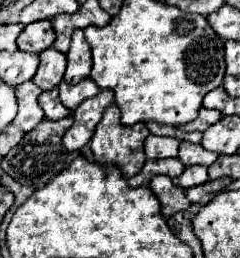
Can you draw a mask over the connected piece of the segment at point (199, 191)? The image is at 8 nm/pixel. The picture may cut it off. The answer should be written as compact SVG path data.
M207 182L207 184L191 186L191 188L185 190L185 194L187 194L187 198L189 198L193 204L197 204L197 202L205 202L205 200L211 196L211 184Z

